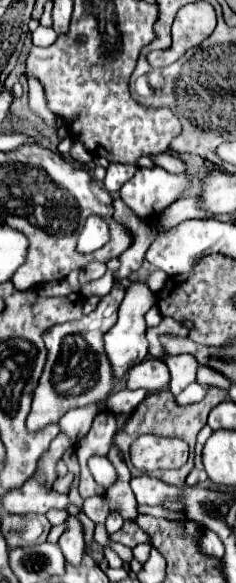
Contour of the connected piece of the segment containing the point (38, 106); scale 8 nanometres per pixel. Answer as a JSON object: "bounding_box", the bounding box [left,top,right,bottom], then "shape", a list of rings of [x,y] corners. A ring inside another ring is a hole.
{"bounding_box":[26,73,58,129],"shape":[[[26,73],[26,79],[28,79],[28,93],[30,93],[30,109],[46,123],[48,129],[58,129],[56,115],[48,109],[46,95],[40,81],[36,77],[30,77],[30,73]]]}

